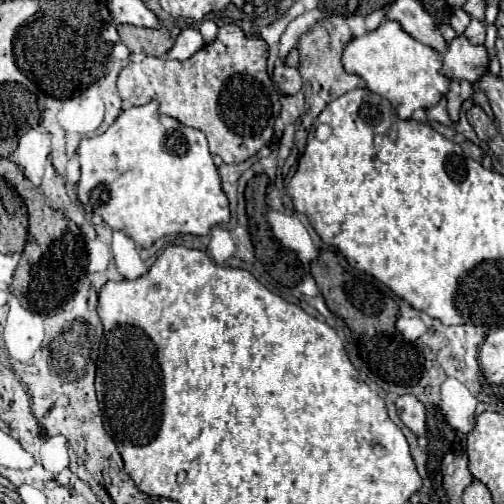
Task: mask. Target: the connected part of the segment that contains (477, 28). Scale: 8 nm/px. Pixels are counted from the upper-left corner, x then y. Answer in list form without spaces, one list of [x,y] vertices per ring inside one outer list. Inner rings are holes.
[[[472,19],[468,29],[464,31],[464,35],[472,41],[472,43],[484,43],[484,37],[486,37],[486,29],[484,29],[484,23],[478,21],[478,19]]]

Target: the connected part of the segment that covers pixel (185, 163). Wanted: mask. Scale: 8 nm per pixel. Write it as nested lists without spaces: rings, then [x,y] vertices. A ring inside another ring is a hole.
[[[156,101],[122,111],[106,133],[92,139],[82,139],[78,159],[82,171],[76,187],[80,203],[84,207],[92,205],[92,211],[102,217],[104,223],[112,229],[124,231],[144,249],[152,247],[154,241],[166,235],[208,235],[214,225],[230,221],[228,199],[222,191],[218,169],[208,151],[204,133],[160,113],[160,105]]]

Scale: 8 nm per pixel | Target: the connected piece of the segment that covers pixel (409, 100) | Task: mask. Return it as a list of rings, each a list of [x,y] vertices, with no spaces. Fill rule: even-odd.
[[[384,21],[376,31],[354,37],[344,49],[342,63],[348,73],[360,75],[372,93],[386,97],[400,119],[410,119],[416,109],[434,107],[450,89],[450,79],[440,75],[442,55],[412,39],[396,21]]]

